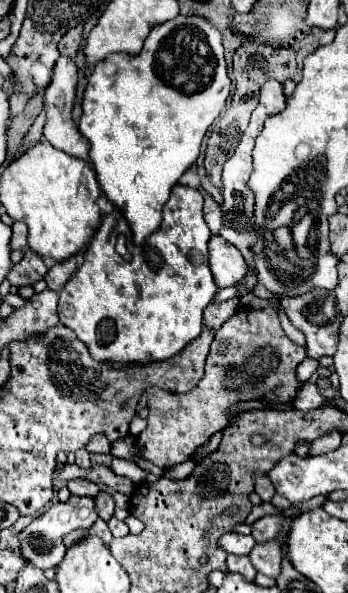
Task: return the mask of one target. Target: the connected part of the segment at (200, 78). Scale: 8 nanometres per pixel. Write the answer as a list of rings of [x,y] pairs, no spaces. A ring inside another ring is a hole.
[[[177,16],[165,24],[159,24],[155,26],[149,36],[145,38],[145,44],[143,44],[143,50],[137,54],[137,56],[127,56],[127,54],[111,54],[107,56],[103,62],[97,62],[95,68],[93,68],[93,74],[89,76],[89,82],[87,82],[87,88],[85,88],[85,94],[83,94],[83,102],[81,102],[81,108],[83,108],[83,116],[79,118],[77,122],[77,128],[79,128],[79,134],[89,140],[89,160],[95,168],[95,174],[97,174],[97,180],[99,180],[99,186],[105,194],[105,198],[125,216],[129,228],[131,228],[131,234],[133,234],[133,242],[135,244],[141,244],[145,242],[147,236],[151,236],[151,232],[155,232],[161,224],[161,210],[163,210],[163,204],[165,200],[169,198],[171,194],[171,188],[177,184],[177,180],[195,164],[197,156],[199,156],[199,148],[201,148],[201,140],[207,132],[207,128],[213,124],[213,120],[219,116],[219,112],[223,110],[225,102],[227,102],[227,96],[231,92],[231,80],[227,76],[227,66],[225,66],[225,58],[223,58],[223,46],[221,46],[221,34],[217,28],[213,28],[205,18],[201,16]]]

